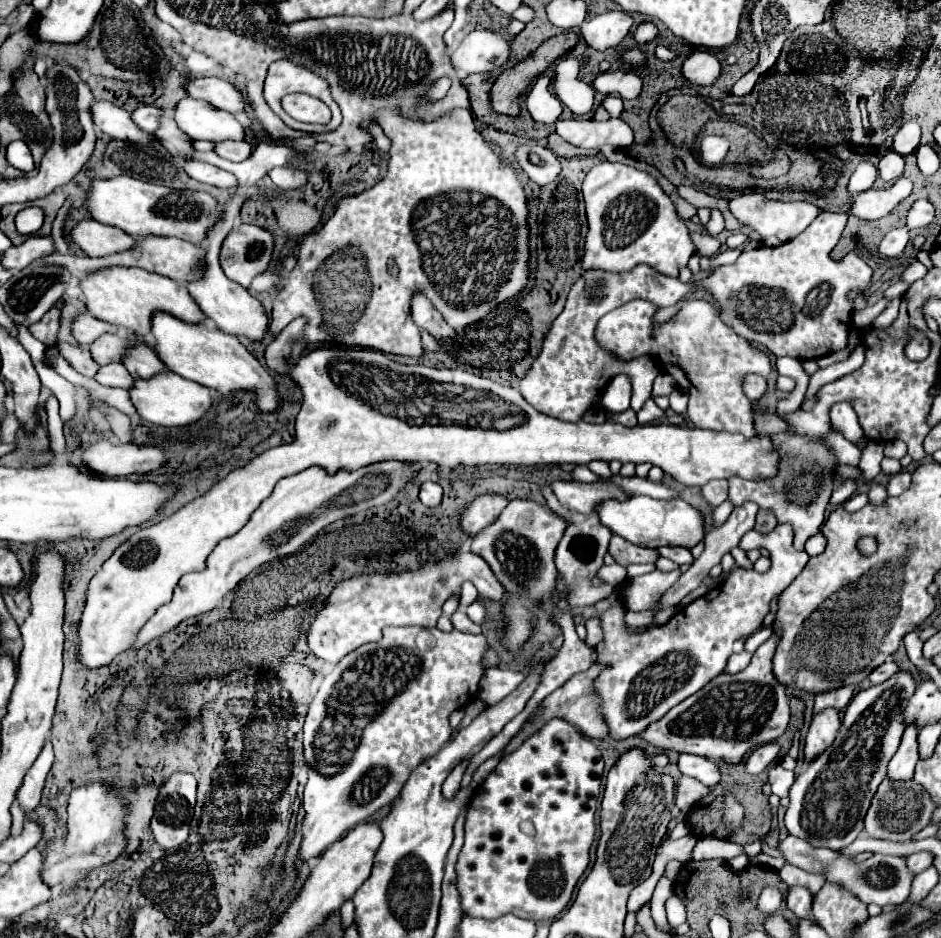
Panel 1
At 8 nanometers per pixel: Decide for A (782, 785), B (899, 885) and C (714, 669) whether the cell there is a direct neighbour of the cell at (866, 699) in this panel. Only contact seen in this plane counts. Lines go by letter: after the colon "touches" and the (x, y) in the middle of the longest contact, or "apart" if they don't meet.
A: touches (790, 787)
B: touches (813, 845)
C: apart

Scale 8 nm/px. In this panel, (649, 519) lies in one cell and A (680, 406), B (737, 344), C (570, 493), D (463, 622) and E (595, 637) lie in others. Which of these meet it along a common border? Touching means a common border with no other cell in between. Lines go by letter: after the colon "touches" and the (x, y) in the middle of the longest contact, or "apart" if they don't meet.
A: apart
B: apart
C: touches (609, 499)
D: apart
E: apart

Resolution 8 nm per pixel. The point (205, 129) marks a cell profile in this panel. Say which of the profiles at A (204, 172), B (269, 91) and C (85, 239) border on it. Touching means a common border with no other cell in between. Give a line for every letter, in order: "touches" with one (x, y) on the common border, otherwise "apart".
A: apart
B: apart
C: apart

